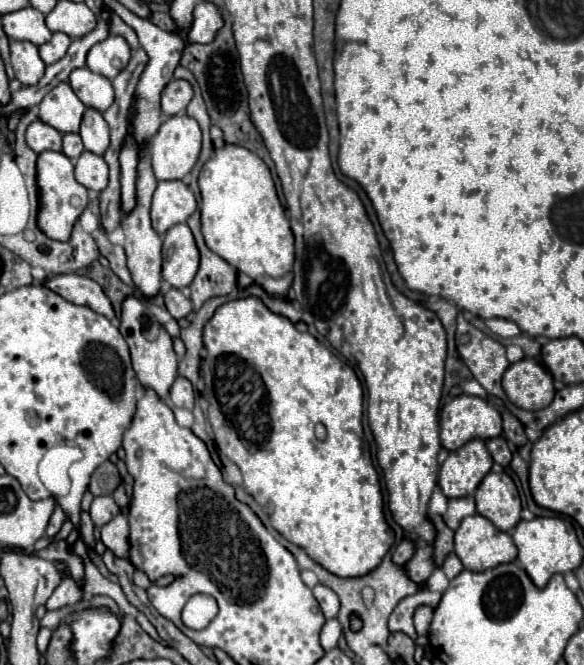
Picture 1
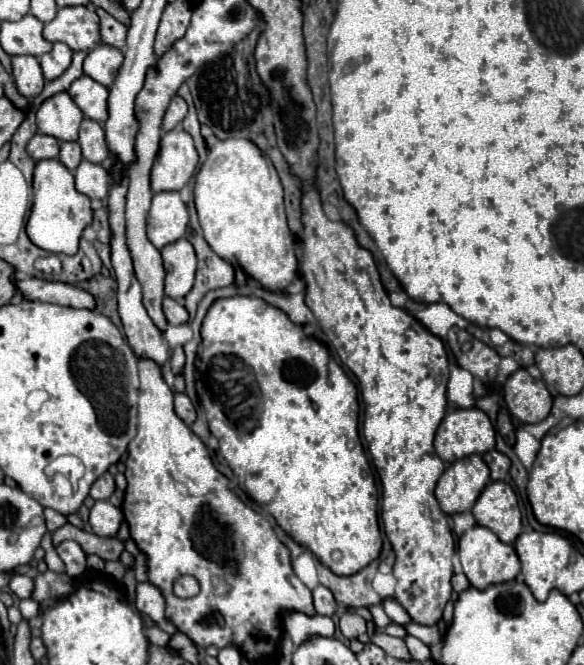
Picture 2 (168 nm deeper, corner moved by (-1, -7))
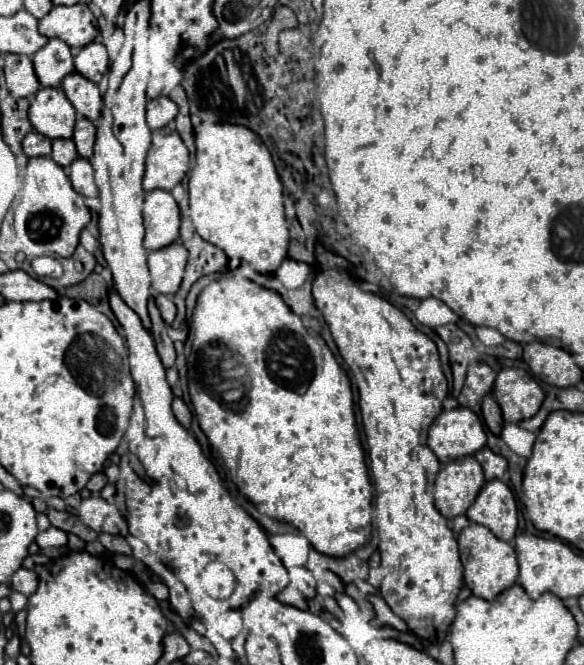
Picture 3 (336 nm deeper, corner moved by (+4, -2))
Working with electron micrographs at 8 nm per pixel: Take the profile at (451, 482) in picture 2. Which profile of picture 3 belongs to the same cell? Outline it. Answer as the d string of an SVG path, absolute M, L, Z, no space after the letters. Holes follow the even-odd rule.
M463 456L441 468L435 480L435 508L449 520L465 514L475 502L485 476L473 456Z

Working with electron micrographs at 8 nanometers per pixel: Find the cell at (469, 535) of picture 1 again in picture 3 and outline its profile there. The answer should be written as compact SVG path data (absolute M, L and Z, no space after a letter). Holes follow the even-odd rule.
M469 524L459 534L459 552L465 570L465 584L471 588L473 596L493 600L501 590L507 590L517 582L519 568L517 568L517 554L509 542L499 540L481 524Z

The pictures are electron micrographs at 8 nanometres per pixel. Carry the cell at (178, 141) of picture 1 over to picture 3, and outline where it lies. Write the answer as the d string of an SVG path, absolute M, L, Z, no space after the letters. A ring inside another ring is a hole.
M171 128L153 132L153 144L147 154L143 188L149 190L171 190L183 180L189 170L189 150L181 136Z

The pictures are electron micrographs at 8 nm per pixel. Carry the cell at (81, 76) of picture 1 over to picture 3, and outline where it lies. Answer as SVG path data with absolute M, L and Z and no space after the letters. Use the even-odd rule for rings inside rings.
M73 72L63 78L61 88L65 90L65 96L69 98L69 102L81 116L85 116L89 120L97 120L101 116L103 98L101 98L101 92L95 82Z

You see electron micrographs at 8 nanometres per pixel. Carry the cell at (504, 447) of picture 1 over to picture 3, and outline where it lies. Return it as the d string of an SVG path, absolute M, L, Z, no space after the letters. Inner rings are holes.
M481 448L475 454L477 462L481 462L483 472L485 472L485 480L495 480L495 478L503 478L503 472L507 470L507 460L495 452L491 452L489 448Z

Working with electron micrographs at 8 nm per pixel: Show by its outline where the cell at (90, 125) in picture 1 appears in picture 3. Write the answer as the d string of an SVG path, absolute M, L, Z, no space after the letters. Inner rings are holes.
M79 118L79 120L75 122L73 142L75 142L75 146L77 146L79 156L83 156L83 158L91 158L91 156L93 156L95 134L97 134L97 128L95 128L95 124L93 124L91 120Z

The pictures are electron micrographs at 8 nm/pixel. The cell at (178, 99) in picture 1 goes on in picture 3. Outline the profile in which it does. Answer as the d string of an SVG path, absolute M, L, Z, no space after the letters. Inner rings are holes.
M157 96L157 98L149 100L145 110L147 110L145 118L147 118L147 124L149 124L151 130L167 126L179 112L177 104L171 98L167 98L167 96Z

